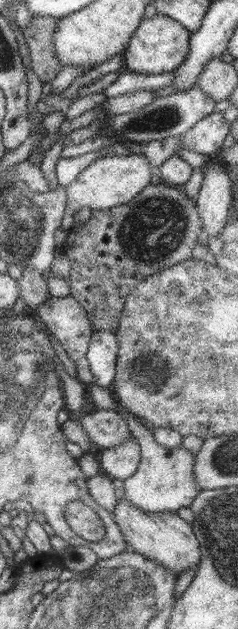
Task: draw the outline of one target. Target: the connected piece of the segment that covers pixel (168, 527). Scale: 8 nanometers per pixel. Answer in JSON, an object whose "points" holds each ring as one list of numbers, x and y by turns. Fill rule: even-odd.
{"points":[[120,496,112,514,124,535,128,549,134,550,134,553,160,563,164,569,168,569,175,576,182,575,184,571,200,565,200,545,193,526,182,519,177,512,145,512]]}

